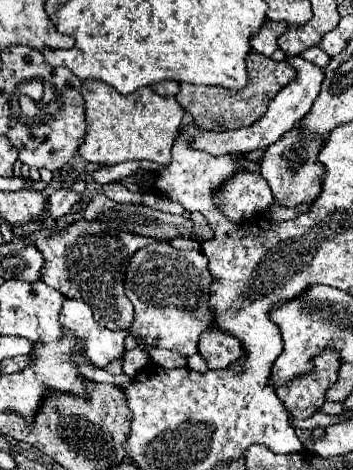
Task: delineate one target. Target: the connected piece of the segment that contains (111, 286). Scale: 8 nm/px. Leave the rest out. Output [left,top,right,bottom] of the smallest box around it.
[36,219,154,331]

